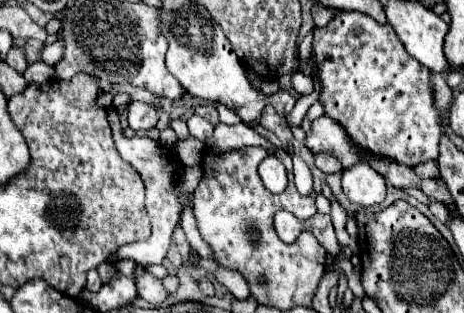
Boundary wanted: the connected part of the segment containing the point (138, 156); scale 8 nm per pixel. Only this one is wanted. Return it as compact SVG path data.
M107 111L107 119L109 119L111 129L113 129L117 151L121 153L121 157L127 163L131 163L139 171L139 175L141 175L141 179L145 183L145 209L147 209L147 215L151 219L151 237L147 237L145 241L137 241L135 245L121 247L119 249L119 257L121 259L123 257L125 259L133 259L141 267L163 263L163 259L167 255L167 249L171 245L171 235L173 235L175 227L179 227L179 217L181 217L181 211L183 211L183 201L175 195L175 187L179 183L179 177L177 177L177 173L179 173L177 155L171 149L167 151L159 141L155 141L151 137L145 137L145 135L135 135L131 139L123 137L117 113Z

